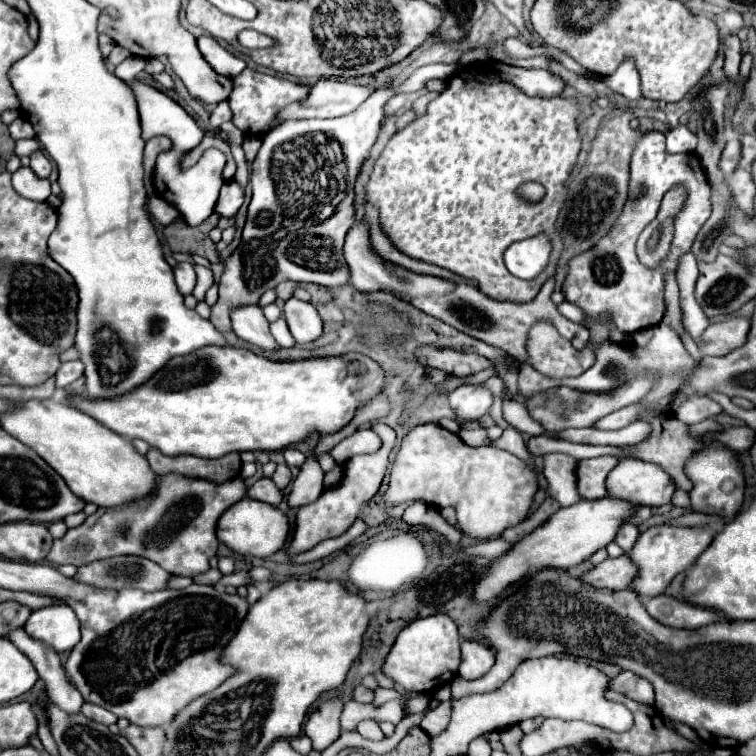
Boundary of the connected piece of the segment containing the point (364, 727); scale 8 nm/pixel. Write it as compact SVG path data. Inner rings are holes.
M368 720L368 722L360 722L356 730L358 730L364 738L368 738L368 740L382 740L382 738L384 738L380 726L378 726L376 722L370 722L370 720Z

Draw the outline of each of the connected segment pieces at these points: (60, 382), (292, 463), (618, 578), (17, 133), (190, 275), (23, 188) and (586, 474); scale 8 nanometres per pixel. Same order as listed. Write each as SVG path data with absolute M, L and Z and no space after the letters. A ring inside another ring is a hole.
M80 360L64 362L56 372L56 388L66 388L84 374L84 364Z
M286 448L284 450L284 458L286 458L286 464L290 468L300 468L304 464L304 460L306 460L306 456L296 448Z
M628 556L620 558L606 558L602 564L594 566L592 570L580 576L580 582L592 584L594 588L608 588L608 590L626 590L632 576L636 576L636 566L628 560Z
M16 118L10 126L10 136L14 138L14 140L18 140L18 138L34 138L34 128L32 128L32 124L26 120L26 118Z
M180 262L176 268L174 268L174 278L176 278L176 286L178 290L186 296L186 294L192 294L194 286L196 286L196 272L194 272L194 266L190 262Z
M18 168L12 174L12 186L18 194L36 202L46 202L46 198L50 196L50 182L38 178L30 168Z
M602 456L602 458L590 458L590 460L580 460L578 462L578 492L582 498L588 500L598 500L606 496L606 486L604 480L608 472L616 466L614 456Z

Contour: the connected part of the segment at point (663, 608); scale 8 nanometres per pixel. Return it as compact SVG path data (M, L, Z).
M668 594L650 598L644 606L654 620L658 620L664 626L672 626L672 628L696 630L696 628L702 628L702 626L708 626L708 624L714 624L720 620L720 616L716 612L694 606L686 600L676 600Z

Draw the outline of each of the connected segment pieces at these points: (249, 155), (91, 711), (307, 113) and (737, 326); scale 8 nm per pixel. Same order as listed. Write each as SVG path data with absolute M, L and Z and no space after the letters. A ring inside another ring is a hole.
M248 136L248 138L244 140L242 148L244 148L244 152L246 152L246 160L248 160L248 162L256 156L256 152L258 152L260 144L262 144L262 142L260 142L260 138L258 138L258 136Z
M84 704L84 708L82 708L82 714L84 716L88 716L90 720L94 720L94 722L100 722L100 724L106 724L106 726L110 726L110 724L114 724L118 718L116 716L112 716L112 712L108 712L106 708L100 708L100 706L96 706L96 704Z
M320 78L312 86L308 100L284 108L284 112L280 112L280 120L338 118L356 110L372 92L374 86L342 82L336 78Z
M730 318L724 322L710 324L700 336L700 352L704 356L724 356L744 344L748 336L750 320L746 318Z

